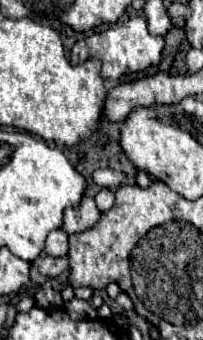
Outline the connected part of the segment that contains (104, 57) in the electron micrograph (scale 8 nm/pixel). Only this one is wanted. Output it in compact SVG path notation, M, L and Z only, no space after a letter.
M133 16L121 26L111 26L105 32L93 34L85 40L89 46L89 52L93 58L99 58L103 62L103 78L107 80L117 80L123 74L129 72L141 72L153 64L159 64L161 60L161 50L163 50L163 38L161 36L151 36L147 30L147 20L143 16Z

